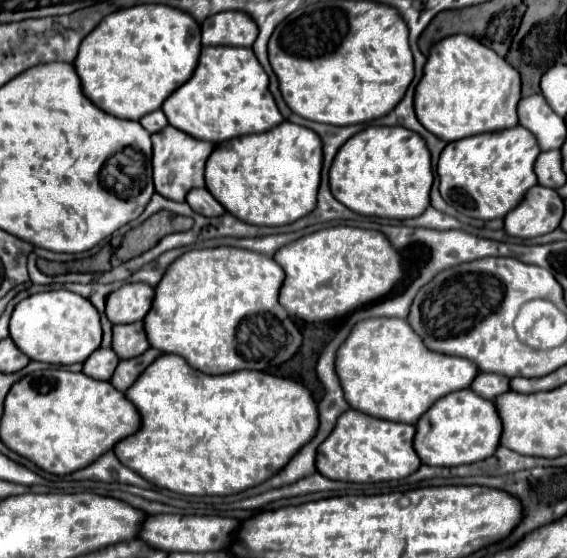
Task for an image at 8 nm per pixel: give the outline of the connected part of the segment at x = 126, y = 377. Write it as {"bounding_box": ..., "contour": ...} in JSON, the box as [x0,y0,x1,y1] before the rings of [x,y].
{"bounding_box":[110,349,162,391],"contour":[[[148,349],[146,353],[142,353],[140,357],[134,357],[134,359],[126,359],[126,361],[120,361],[118,363],[118,369],[114,371],[110,383],[120,389],[120,391],[126,391],[128,387],[132,387],[132,383],[140,377],[140,373],[160,357],[162,353],[158,349]]]}

